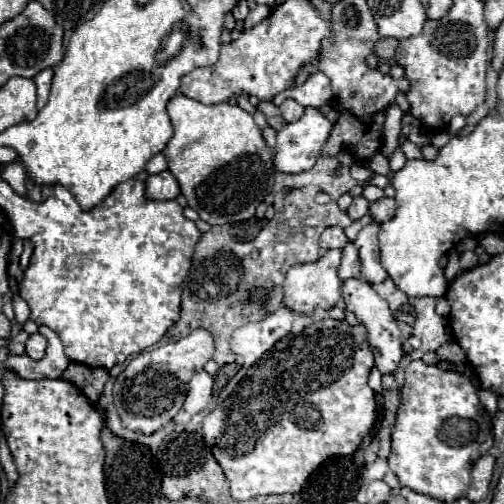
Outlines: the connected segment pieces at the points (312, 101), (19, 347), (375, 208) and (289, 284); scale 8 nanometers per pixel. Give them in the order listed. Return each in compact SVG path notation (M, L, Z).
M315 72L315 74L311 74L301 86L293 86L293 88L283 90L283 92L281 92L279 96L275 96L271 102L277 104L277 106L281 106L283 100L287 100L287 98L297 100L297 102L299 102L301 106L305 106L305 108L307 108L307 106L317 108L317 106L329 104L331 98L333 98L331 82L329 82L329 78L327 78L325 74Z
M19 332L15 338L11 338L9 342L7 342L7 350L9 350L9 354L25 354L25 342L27 342L27 338L29 338L29 334L27 332Z
M383 196L381 200L369 204L369 214L371 214L371 218L373 218L377 224L381 224L381 222L387 222L387 220L393 218L395 206L397 206L397 204L395 204L393 198Z
M327 250L319 260L307 264L295 264L285 274L283 282L283 306L297 314L311 314L317 308L329 310L341 300L341 280L337 268L341 262L341 250Z

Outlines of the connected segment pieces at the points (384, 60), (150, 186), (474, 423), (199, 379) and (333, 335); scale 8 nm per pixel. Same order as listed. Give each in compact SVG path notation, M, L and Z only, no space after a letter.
M381 38L375 44L375 54L379 56L379 64L381 64L381 72L389 74L390 64L395 58L395 48L397 48L397 40L395 38Z
M169 170L147 178L147 196L151 200L173 200L179 194L181 194L179 182L175 180L175 176Z
M413 360L413 362L407 366L407 370L405 370L405 384L403 384L403 388L401 388L401 406L399 406L399 412L397 412L397 422L395 422L393 432L391 432L391 454L389 454L389 458L387 458L391 470L397 474L399 482L403 482L403 486L407 486L407 488L411 488L411 490L415 490L415 492L419 492L419 494L427 494L427 496L431 496L431 498L435 498L435 500L441 500L441 502L455 502L455 498L461 498L461 496L467 492L469 484L471 484L471 468L473 468L473 464L479 460L479 454L485 456L485 454L489 452L489 448L493 446L491 418L489 418L489 414L485 412L483 406L481 406L481 446L479 446L479 406L481 406L481 402L479 402L477 390L475 390L475 386L471 384L471 380L469 380L465 374L455 372L455 370L441 370L439 366L425 364L423 360Z
M201 370L191 378L187 398L183 402L183 412L179 410L179 414L173 418L173 422L175 424L189 422L191 416L195 416L197 412L201 412L209 406L211 396L213 396L213 376L209 376L205 370Z
M325 318L307 326L297 336L281 338L245 374L243 382L203 420L203 440L223 468L231 496L249 500L269 494L297 494L311 472L333 456L351 456L371 432L377 418L375 392L367 386L373 354L363 324L349 326L345 320Z

